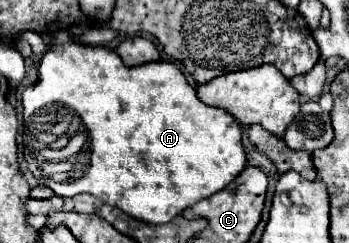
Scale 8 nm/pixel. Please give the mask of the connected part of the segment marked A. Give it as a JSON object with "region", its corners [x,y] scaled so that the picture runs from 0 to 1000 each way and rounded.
{"region":[[[183,123],[149,148],[149,181],[115,255],[103,346],[80,354],[63,387],[63,436],[74,551],[149,543],[160,510],[212,510],[218,560],[178,617],[149,617],[109,576],[74,576],[69,650],[115,757],[183,815],[235,790],[304,815],[350,872],[430,922],[487,914],[487,897],[510,889],[527,856],[648,774],[705,683],[693,551],[676,494],[648,453],[590,436],[493,255],[453,247],[367,280],[327,206],[235,181],[218,148]]]}

